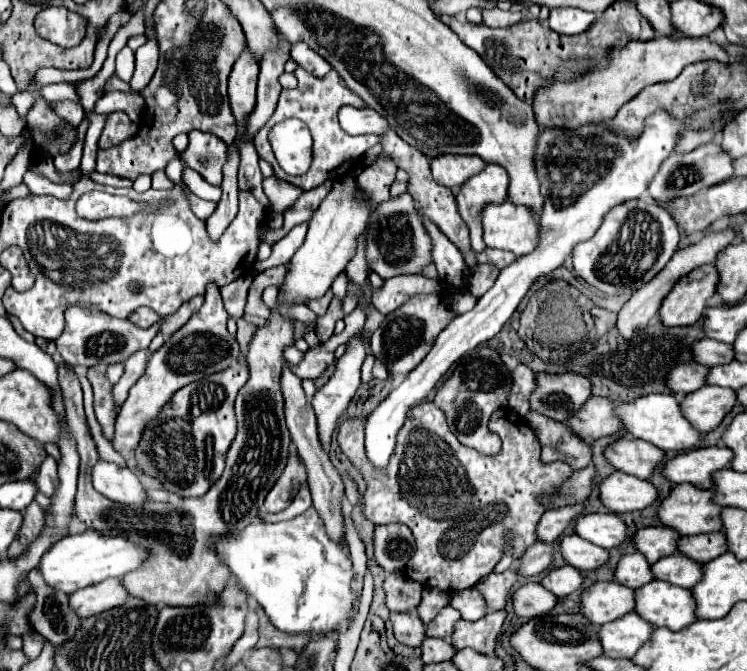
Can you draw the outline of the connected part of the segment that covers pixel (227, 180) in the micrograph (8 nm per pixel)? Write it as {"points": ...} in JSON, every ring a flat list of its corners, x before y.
{"points":[[236,144,230,146,230,160,224,166,224,182,222,182,222,198,218,202,218,208,214,214,206,220,208,236,210,240,218,240,222,232,228,228,228,224,234,220,238,212,238,184,236,184,236,172,238,172,240,158,236,156]]}

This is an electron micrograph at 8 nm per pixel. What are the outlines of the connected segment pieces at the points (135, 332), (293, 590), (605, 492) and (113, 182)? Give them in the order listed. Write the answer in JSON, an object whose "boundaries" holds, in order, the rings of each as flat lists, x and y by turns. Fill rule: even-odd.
{"boundaries":[[[70,306,66,310,66,328,62,336,56,340,58,352,62,354,64,362,72,366,100,366,100,364,116,364,128,360,136,350,148,348,152,338,160,332,160,322,152,324,148,330,138,328,130,320,112,318,96,308,82,308,82,306]],[[316,508,288,522,250,524,238,534,218,538,218,556,264,608,270,622,286,634,326,636,346,630,358,614,358,596,352,592,352,560,346,546,334,542]],[[614,472,600,484,600,500,612,512,622,514,652,506,658,500,658,490,648,480]],[[94,172,90,178,94,182,98,182,98,184,106,184,106,186,114,186,114,188,130,188,132,186,132,182,126,180,126,178,116,178,116,176,100,174,100,172]]]}

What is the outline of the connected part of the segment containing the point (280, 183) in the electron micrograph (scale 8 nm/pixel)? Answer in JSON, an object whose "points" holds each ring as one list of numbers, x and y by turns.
{"points":[[276,176,264,178,264,192,276,212,284,212,284,208,290,208,298,200,298,196,302,194,300,188,288,184]]}

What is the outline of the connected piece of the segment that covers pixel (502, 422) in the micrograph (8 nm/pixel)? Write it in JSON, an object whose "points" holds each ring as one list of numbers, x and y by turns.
{"points":[[434,402,418,404,408,414,404,428,398,432,398,444,388,468,376,472,364,456,364,422,352,418,340,424,340,448,368,482,368,490,362,496,362,512,374,524,402,522,412,528,416,538,416,552,408,562,406,576,420,584,436,586,444,592,456,592,476,586,480,578,488,576,498,560,504,556,508,536,512,544,512,556,514,560,520,560,524,552,538,540,536,526,540,522,540,516,546,512,544,502,558,496,562,484,574,474,572,466,564,460,556,460,552,464,540,462,540,440,526,424,526,420,522,416,516,416,516,412,512,412,510,408,496,410,490,418,488,428,502,440,502,450,494,456,480,454,478,450,460,444,450,432,444,412]]}

